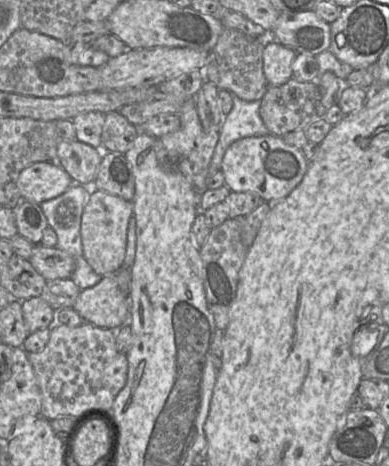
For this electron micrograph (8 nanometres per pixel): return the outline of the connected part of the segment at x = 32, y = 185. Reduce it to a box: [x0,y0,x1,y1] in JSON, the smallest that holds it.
[18,162,72,204]

